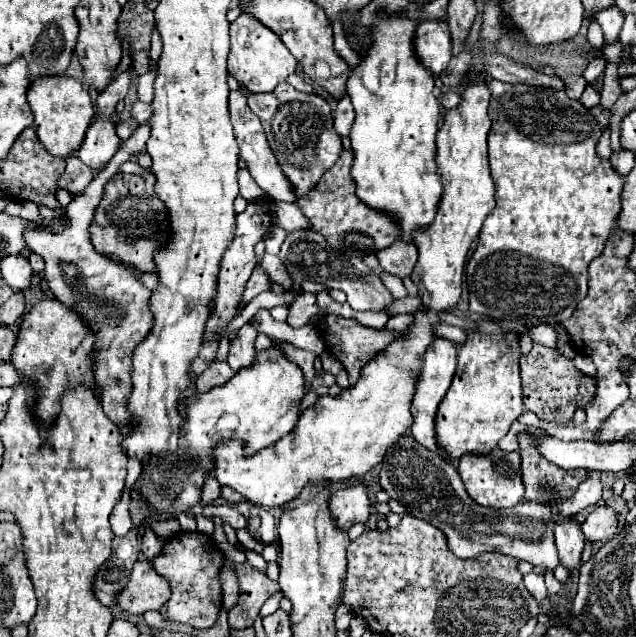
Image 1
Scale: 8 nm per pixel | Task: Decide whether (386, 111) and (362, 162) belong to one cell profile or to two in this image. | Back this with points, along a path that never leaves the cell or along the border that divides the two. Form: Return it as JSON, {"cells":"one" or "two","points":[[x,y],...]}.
{"cells":"one","points":[[362,160]]}

